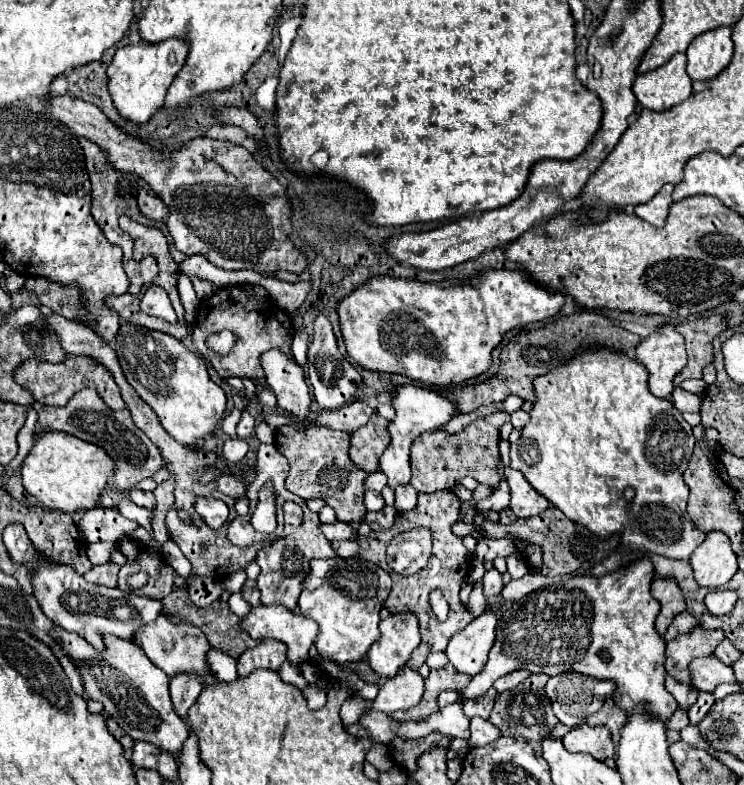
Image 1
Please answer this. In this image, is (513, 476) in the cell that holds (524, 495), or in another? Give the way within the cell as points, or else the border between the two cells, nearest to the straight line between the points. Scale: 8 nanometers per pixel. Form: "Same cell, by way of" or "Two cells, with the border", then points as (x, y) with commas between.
Same cell, by way of (522, 486)

